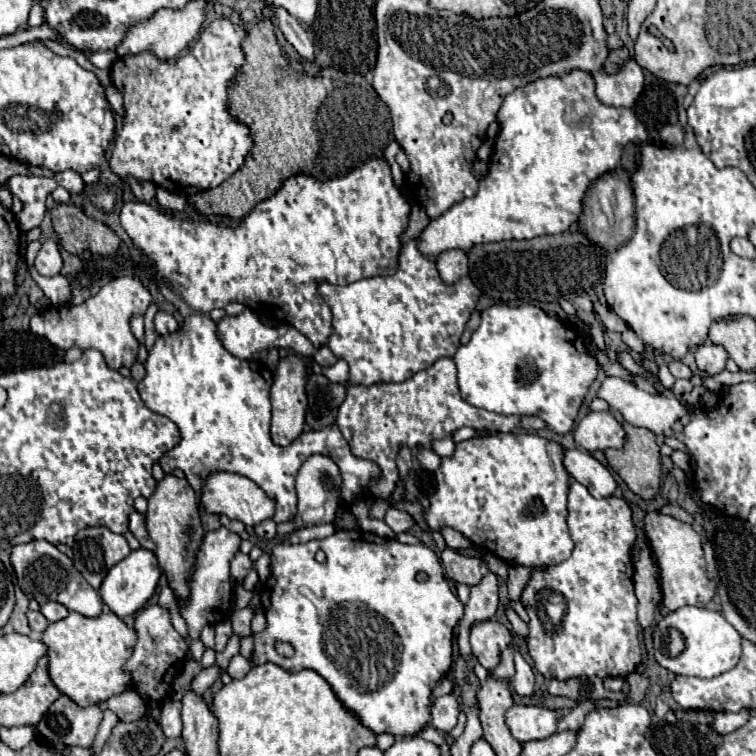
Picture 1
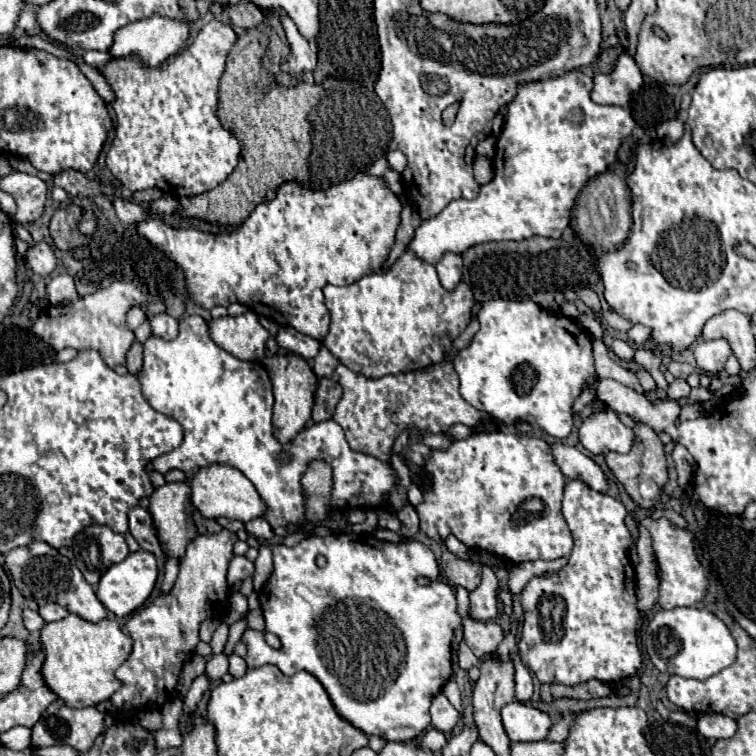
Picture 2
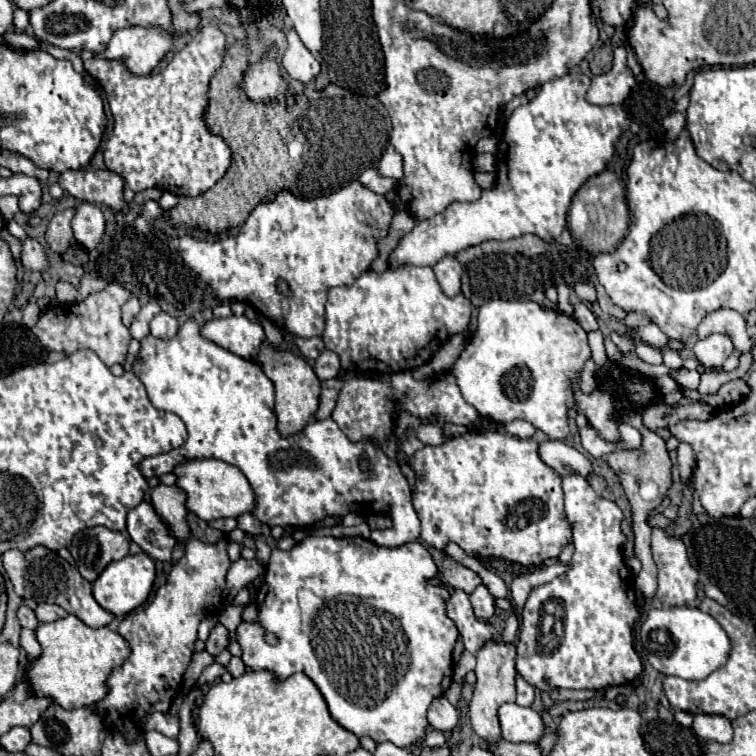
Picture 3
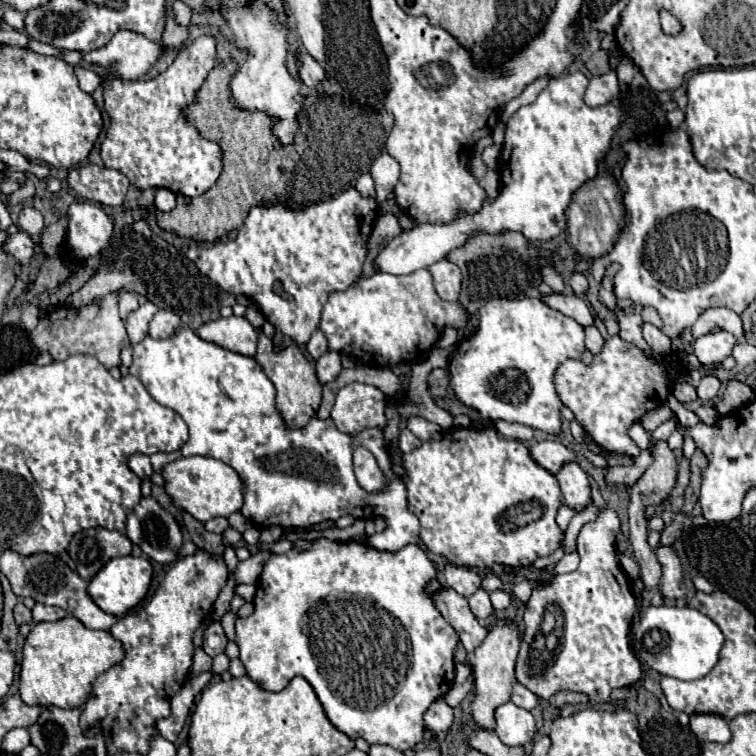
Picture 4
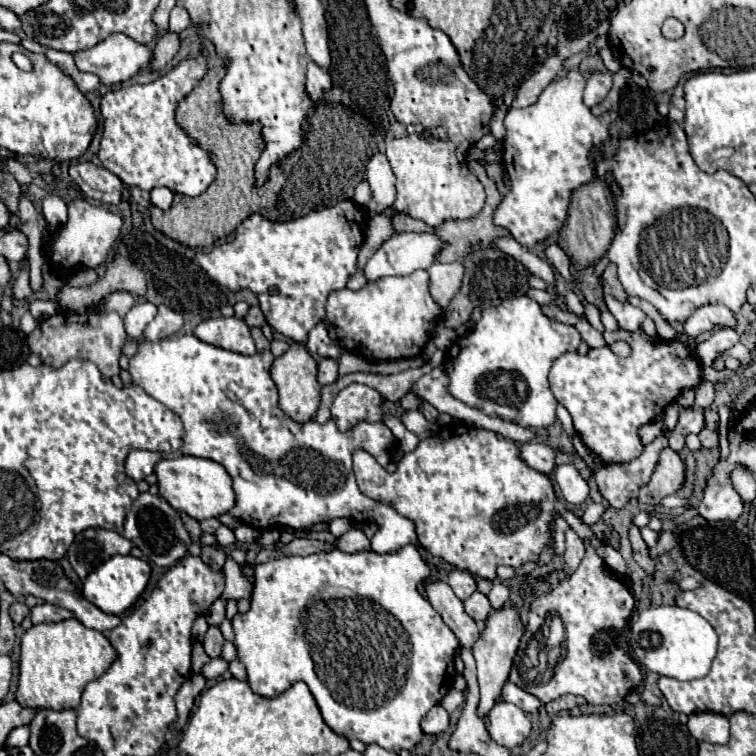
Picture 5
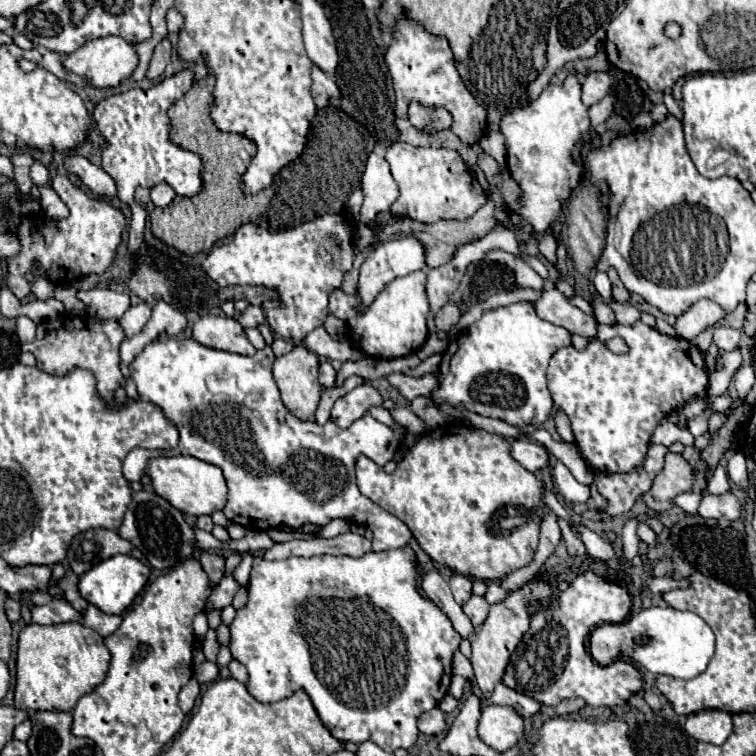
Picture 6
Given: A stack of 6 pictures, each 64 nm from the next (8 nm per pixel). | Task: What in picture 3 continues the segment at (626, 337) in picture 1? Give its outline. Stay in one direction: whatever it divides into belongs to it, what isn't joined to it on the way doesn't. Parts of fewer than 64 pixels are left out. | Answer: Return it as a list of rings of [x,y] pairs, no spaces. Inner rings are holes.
[[[656,324],[638,326],[638,328],[636,328],[636,336],[638,336],[642,342],[646,342],[646,344],[650,344],[650,346],[654,346],[654,348],[668,348],[668,338],[660,332],[660,328],[658,328]]]

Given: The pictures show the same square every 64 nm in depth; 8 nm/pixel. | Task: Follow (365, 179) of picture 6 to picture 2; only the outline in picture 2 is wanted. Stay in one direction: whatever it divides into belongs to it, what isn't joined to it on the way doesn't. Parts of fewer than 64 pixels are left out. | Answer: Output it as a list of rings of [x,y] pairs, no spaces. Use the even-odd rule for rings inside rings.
[[[398,148],[388,152],[388,162],[390,162],[390,166],[392,166],[394,170],[398,170],[398,172],[404,172],[404,168],[406,168],[406,156],[404,156]]]

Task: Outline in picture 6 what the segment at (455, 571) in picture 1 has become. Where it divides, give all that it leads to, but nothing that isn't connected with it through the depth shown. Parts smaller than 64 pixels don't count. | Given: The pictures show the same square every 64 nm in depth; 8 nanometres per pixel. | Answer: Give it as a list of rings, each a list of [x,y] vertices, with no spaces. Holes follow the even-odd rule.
[[[452,574],[450,588],[452,588],[452,594],[454,594],[454,598],[456,598],[458,604],[464,604],[472,596],[472,580],[468,576]]]

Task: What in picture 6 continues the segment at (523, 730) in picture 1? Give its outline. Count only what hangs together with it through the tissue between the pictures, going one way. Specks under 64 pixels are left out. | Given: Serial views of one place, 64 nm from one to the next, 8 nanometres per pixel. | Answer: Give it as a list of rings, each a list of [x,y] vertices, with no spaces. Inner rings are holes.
[[[486,706],[478,734],[488,746],[504,752],[524,736],[524,720],[512,706]]]

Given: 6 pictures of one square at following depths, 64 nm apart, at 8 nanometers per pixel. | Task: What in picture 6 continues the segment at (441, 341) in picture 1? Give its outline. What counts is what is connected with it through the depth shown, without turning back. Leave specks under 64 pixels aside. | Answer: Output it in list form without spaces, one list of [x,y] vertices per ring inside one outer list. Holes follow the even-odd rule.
[[[416,270],[404,278],[394,278],[388,282],[376,300],[370,306],[362,306],[356,294],[348,296],[342,290],[334,290],[330,294],[328,310],[346,322],[348,338],[352,338],[352,346],[362,350],[366,356],[372,358],[400,358],[420,350],[426,342],[428,328],[426,318],[430,312],[430,304],[426,298],[426,272]]]

